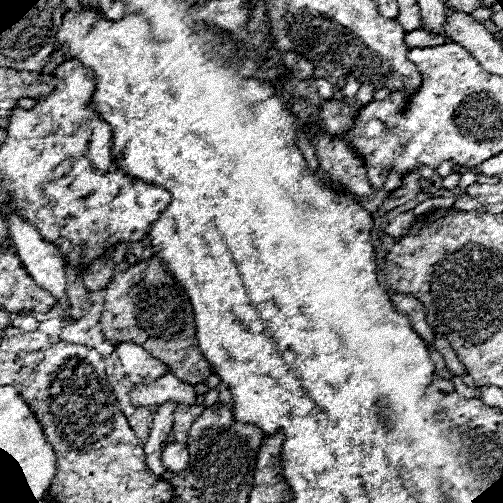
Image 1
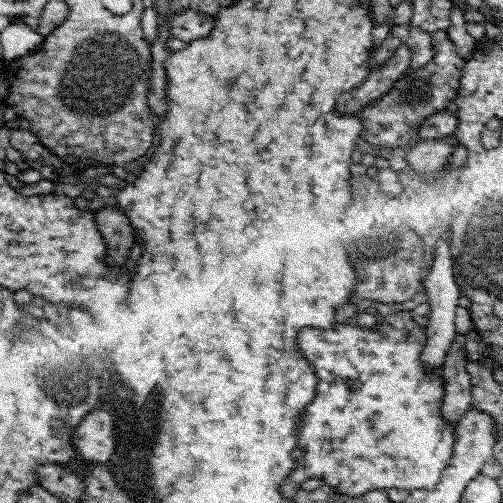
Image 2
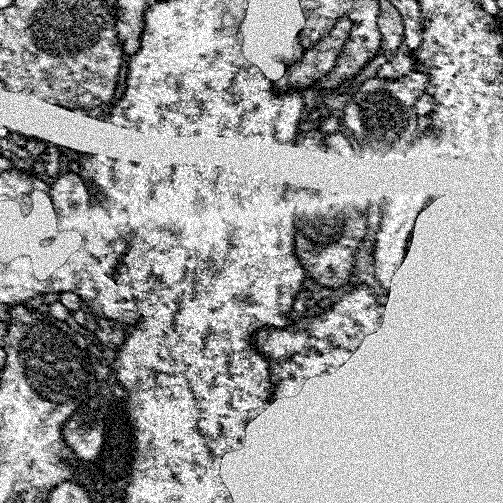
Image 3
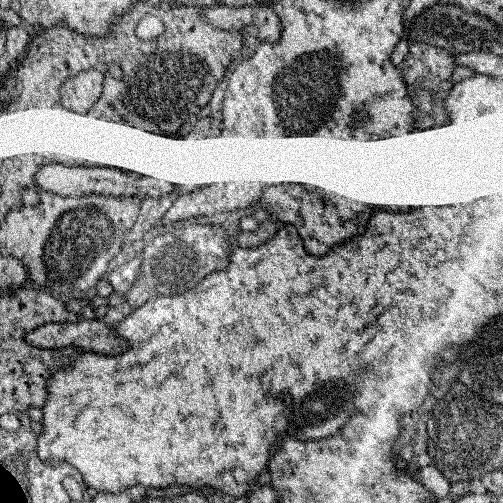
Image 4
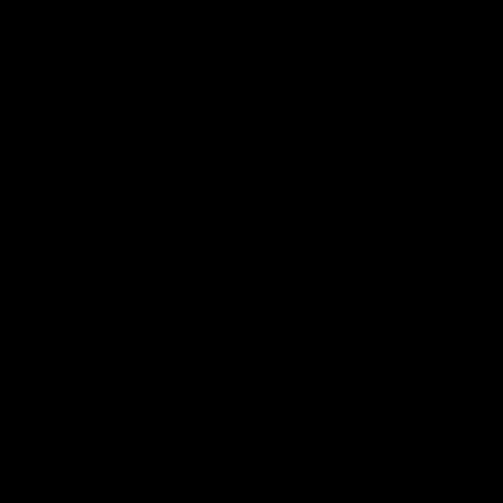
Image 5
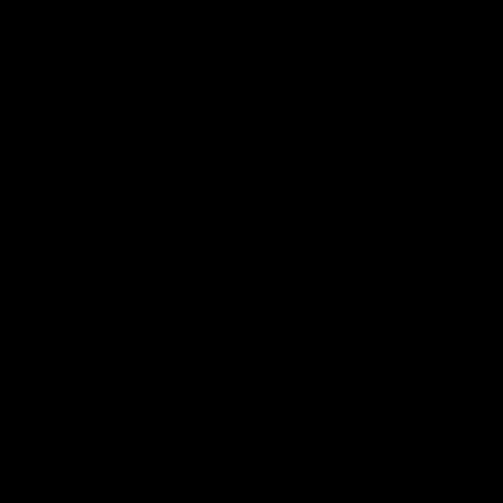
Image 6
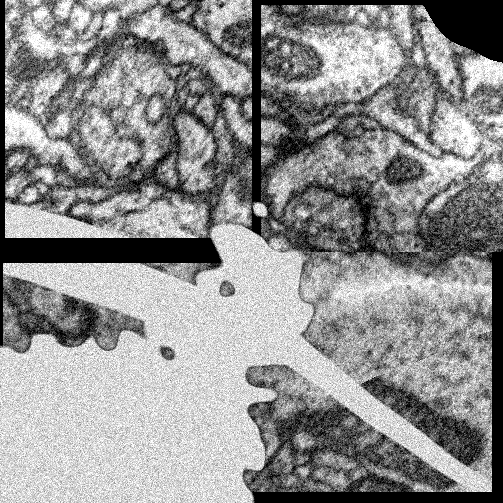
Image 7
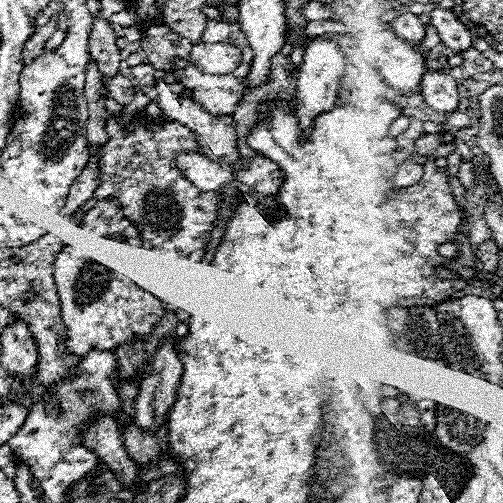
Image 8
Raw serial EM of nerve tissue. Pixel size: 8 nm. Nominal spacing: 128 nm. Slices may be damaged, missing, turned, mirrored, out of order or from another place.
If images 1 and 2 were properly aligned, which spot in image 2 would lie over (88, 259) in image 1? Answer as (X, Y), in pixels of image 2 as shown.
(395, 341)

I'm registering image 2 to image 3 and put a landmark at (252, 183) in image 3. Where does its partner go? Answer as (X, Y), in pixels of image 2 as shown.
(308, 189)

